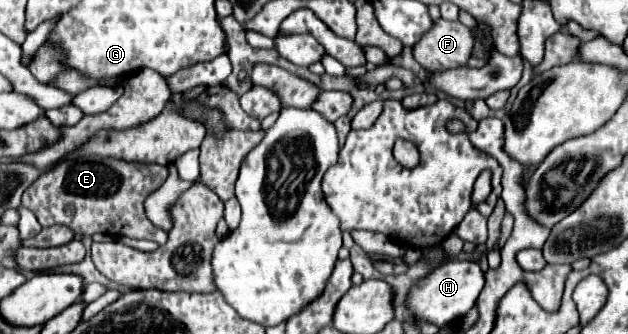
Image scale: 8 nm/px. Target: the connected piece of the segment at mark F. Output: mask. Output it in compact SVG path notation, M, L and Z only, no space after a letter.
M438 18L432 28L412 46L412 54L426 70L448 70L464 66L472 54L470 30L456 22Z

